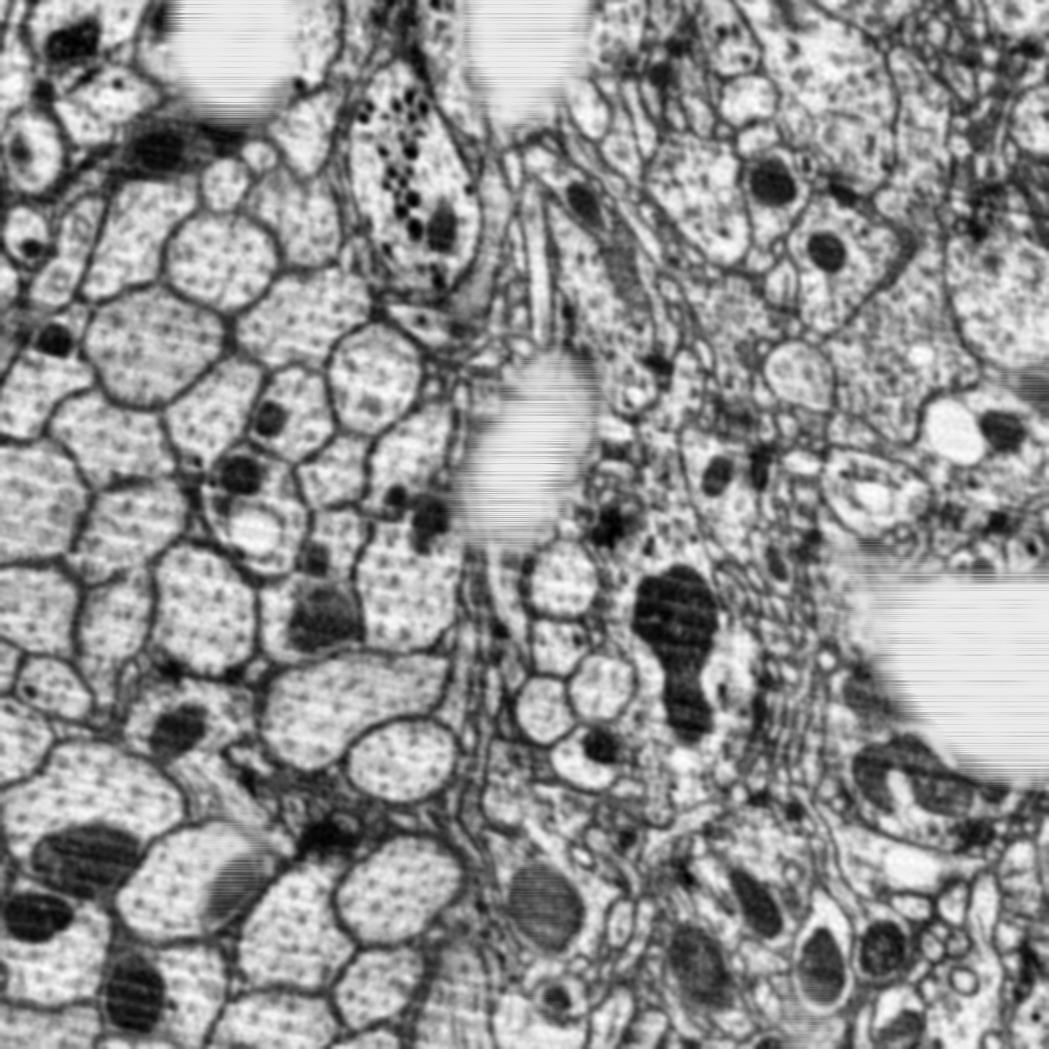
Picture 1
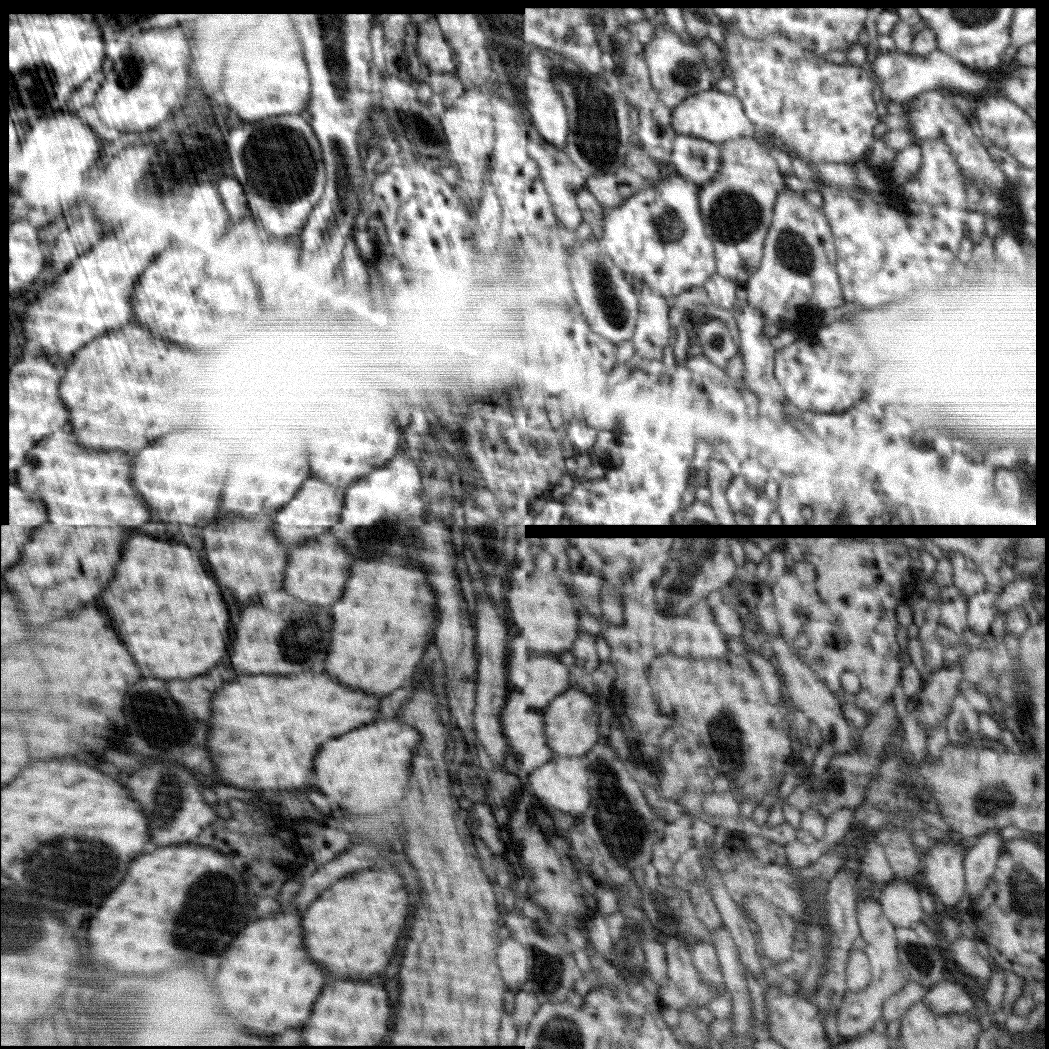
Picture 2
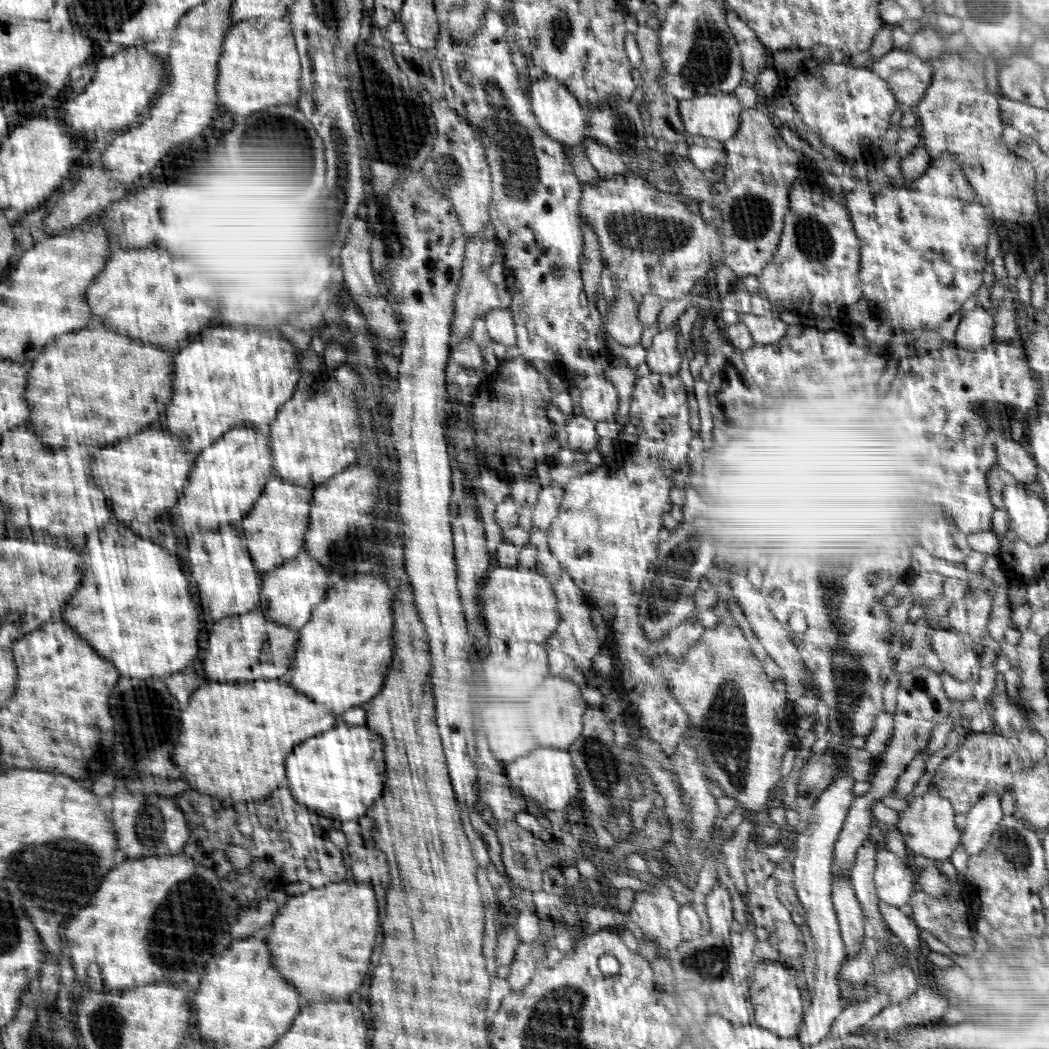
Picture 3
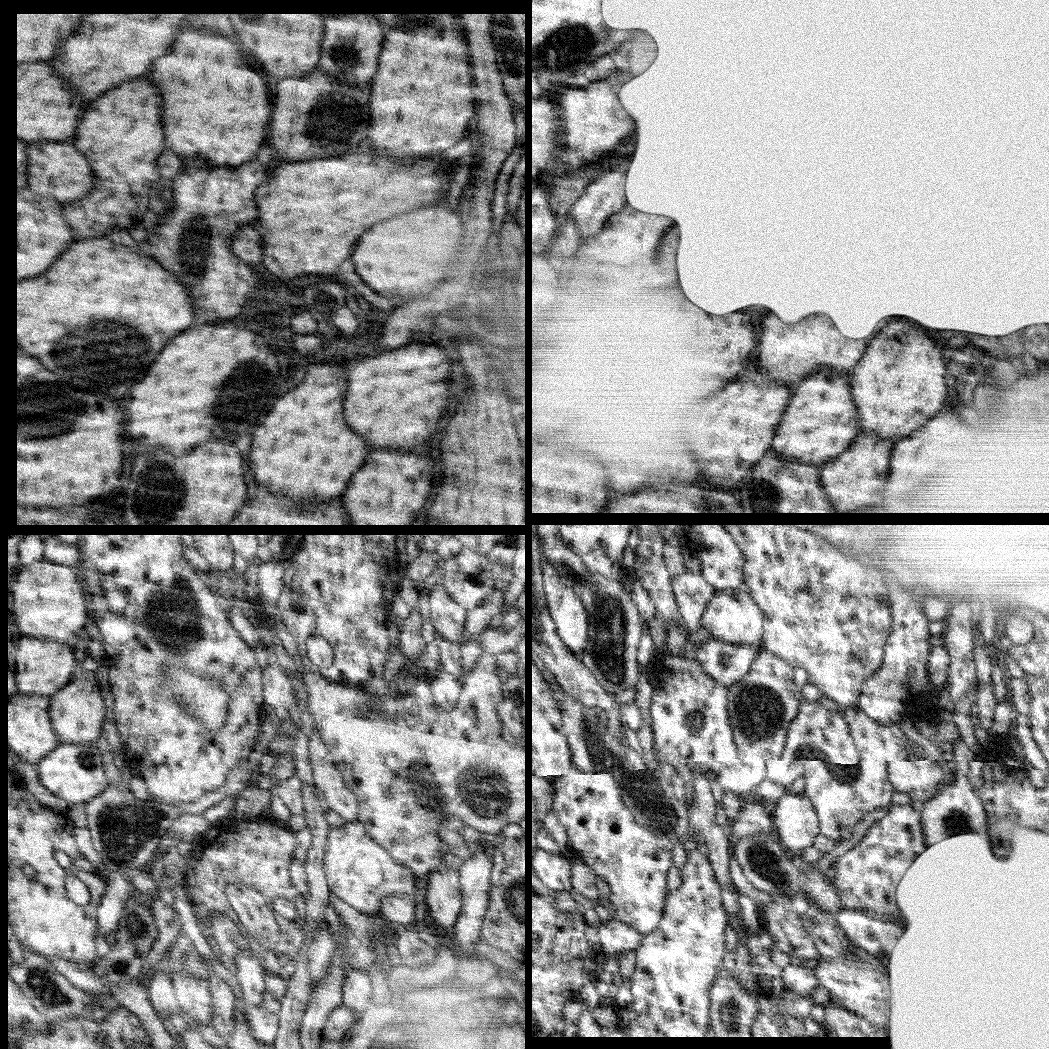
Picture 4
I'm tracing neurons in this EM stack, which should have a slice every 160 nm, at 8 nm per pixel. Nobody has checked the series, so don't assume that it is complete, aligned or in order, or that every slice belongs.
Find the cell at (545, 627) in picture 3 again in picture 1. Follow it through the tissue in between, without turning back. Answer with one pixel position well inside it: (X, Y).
(565, 583)

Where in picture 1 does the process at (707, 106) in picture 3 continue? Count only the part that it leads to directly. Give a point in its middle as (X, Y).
(747, 99)

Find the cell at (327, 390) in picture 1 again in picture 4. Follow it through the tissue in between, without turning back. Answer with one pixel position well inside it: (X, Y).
(821, 421)

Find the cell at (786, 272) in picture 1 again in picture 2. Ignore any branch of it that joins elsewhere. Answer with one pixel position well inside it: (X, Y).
(861, 581)

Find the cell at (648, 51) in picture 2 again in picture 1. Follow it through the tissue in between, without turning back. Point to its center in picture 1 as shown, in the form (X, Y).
(700, 116)

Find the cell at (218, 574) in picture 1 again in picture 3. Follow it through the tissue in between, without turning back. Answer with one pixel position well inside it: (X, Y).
(137, 607)

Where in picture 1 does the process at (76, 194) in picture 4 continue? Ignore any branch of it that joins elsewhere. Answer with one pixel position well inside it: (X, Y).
(52, 685)

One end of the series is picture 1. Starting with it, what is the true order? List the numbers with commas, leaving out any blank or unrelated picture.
1, 4, 2, 3

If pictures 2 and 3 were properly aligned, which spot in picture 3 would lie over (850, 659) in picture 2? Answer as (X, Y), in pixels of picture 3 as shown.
(847, 643)

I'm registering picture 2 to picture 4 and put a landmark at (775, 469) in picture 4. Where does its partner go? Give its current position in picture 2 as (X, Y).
(246, 498)

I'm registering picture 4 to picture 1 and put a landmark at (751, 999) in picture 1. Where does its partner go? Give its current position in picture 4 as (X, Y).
(248, 1009)

